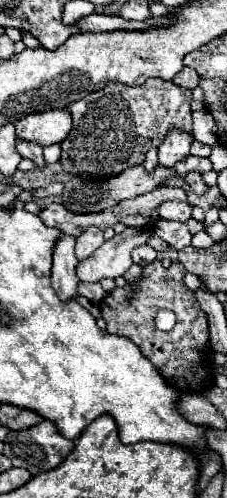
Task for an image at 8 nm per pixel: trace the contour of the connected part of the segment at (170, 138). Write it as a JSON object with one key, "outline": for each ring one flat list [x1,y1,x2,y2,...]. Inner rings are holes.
{"outline":[[171,131,157,149,159,151,159,165,171,169,177,161,181,161,189,155,191,143,193,143,193,137,189,133]]}

